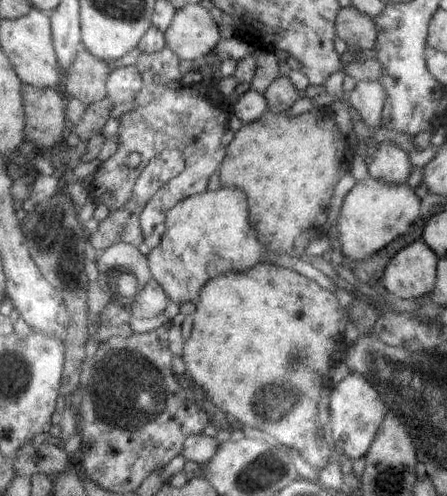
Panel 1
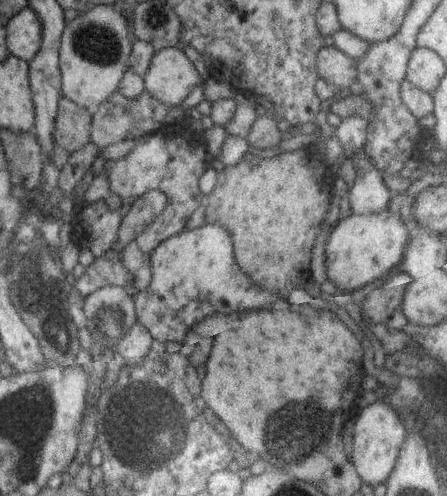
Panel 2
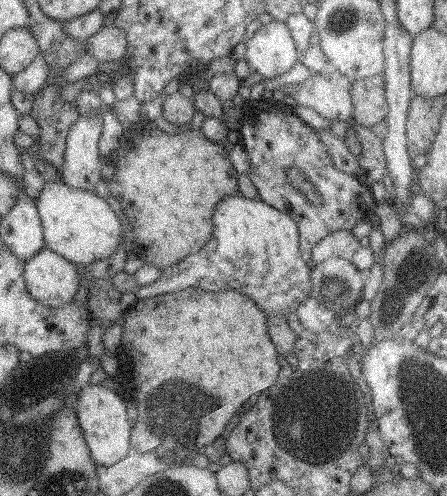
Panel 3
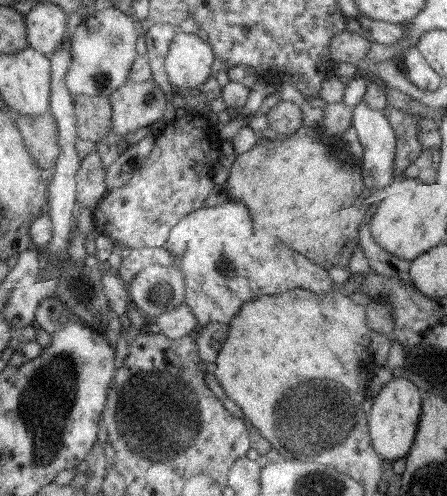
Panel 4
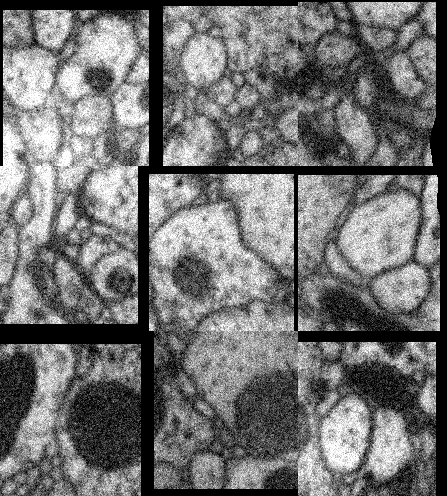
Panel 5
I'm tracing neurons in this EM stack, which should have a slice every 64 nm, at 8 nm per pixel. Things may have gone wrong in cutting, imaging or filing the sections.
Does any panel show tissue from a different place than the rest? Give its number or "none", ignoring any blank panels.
none

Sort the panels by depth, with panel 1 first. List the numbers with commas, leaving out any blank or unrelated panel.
1, 2, 3, 4, 5

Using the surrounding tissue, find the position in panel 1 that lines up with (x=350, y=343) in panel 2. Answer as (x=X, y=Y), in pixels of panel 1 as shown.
(x=332, y=312)

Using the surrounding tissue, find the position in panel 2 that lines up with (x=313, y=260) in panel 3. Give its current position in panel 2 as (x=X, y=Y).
(x=135, y=286)

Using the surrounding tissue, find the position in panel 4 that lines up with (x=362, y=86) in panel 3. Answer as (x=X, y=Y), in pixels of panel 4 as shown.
(x=98, y=102)

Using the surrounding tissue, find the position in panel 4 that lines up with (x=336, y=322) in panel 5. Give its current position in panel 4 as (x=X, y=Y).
(x=377, y=306)

